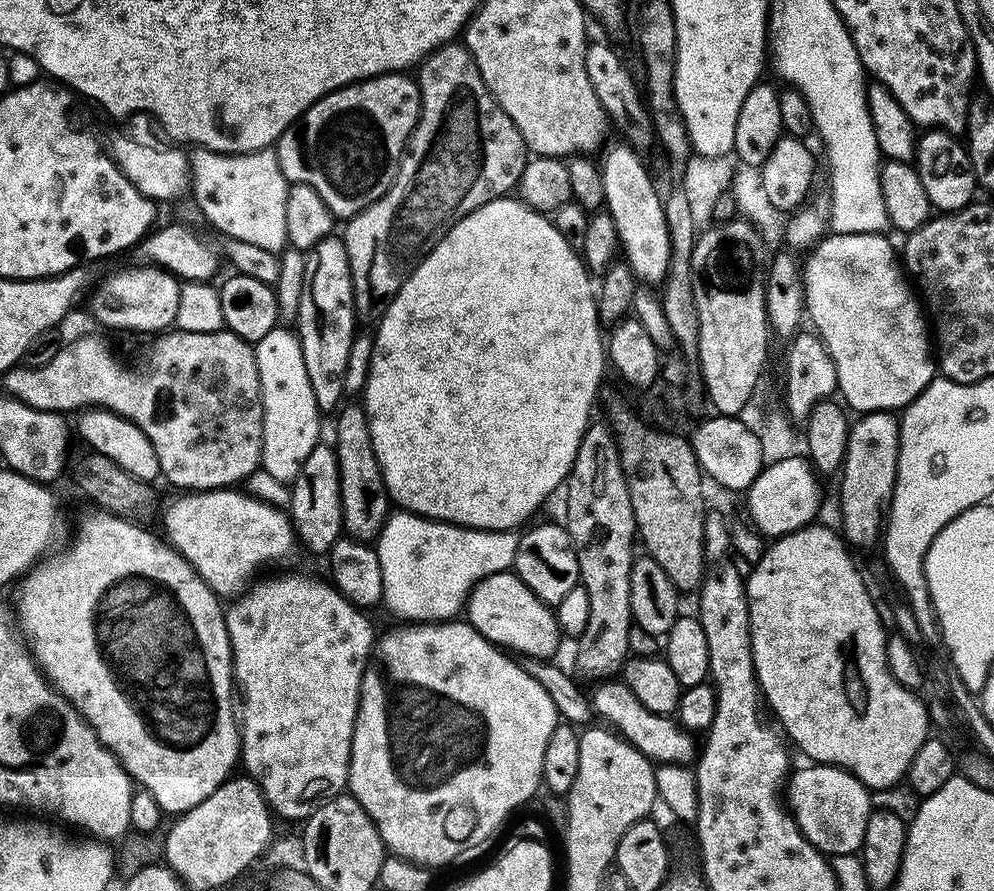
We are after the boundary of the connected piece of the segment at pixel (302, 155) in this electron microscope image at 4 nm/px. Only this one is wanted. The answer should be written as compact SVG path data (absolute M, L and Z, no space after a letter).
M385 72L370 80L358 80L345 88L326 94L314 102L299 121L300 132L293 131L276 141L276 165L282 170L289 184L305 184L322 198L330 214L340 222L347 222L357 216L366 206L378 202L396 177L404 147L415 130L420 117L420 86L404 72Z

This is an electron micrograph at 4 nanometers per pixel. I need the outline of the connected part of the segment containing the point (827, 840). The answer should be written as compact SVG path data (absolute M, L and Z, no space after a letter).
M808 764L808 767L791 773L786 784L785 799L789 811L795 818L800 832L824 855L836 857L855 855L864 844L866 822L872 809L871 791L856 776L844 768L830 764Z

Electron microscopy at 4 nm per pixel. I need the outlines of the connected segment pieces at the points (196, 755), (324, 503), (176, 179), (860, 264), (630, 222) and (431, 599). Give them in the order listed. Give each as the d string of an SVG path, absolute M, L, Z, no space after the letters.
M92 511L94 512L81 522L80 533L73 538L72 545L65 552L57 551L41 560L19 581L20 589L16 592L16 604L14 603L18 628L30 645L32 657L40 665L41 672L48 677L48 683L80 711L84 721L96 732L96 737L104 743L105 748L116 755L116 759L133 781L153 796L161 813L183 814L198 806L198 802L210 798L210 794L214 794L214 790L218 790L218 786L222 786L233 775L232 767L235 764L237 767L240 760L240 725L237 705L236 708L232 705L234 677L232 647L224 621L226 608L221 597L214 590L210 590L210 586L206 586L206 582L192 569L190 562L186 562L186 558L182 558L182 554L178 554L159 535L151 536L147 527L124 520L112 512Z
M319 442L304 460L299 474L290 484L289 517L297 541L314 554L327 555L334 543L343 535L340 475L335 447Z
M133 113L130 123L130 131L116 135L108 144L112 159L126 178L140 194L153 202L186 196L191 187L191 163L187 153L176 149L179 148L176 146L160 147L150 142L152 136L149 132L154 122L149 113Z
M832 232L825 235L807 253L808 264L806 260L806 271L803 273L807 319L810 324L812 320L811 327L823 341L824 350L837 368L838 392L840 396L844 395L843 403L853 413L856 411L856 414L892 412L907 408L927 390L938 372L921 301L902 271L897 249L896 252L892 249L892 244L886 237L887 235L878 232Z
M627 142L610 144L603 149L604 162L599 165L605 186L606 211L614 218L623 259L636 275L637 281L648 286L659 285L669 270L671 258L664 201L661 193L656 193L652 176L644 169L637 149Z
M396 510L389 515L380 535L374 541L374 549L381 563L382 604L404 622L448 622L461 615L472 591L482 578L490 574L507 572L513 567L517 541L508 532L483 532L477 528L463 528L457 524L445 524L442 520L427 520L413 512Z

